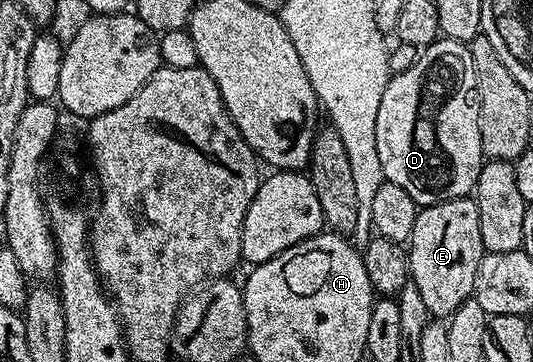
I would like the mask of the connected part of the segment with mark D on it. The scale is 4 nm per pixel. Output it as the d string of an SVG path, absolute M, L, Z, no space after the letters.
M440 37L420 53L413 68L405 68L405 72L392 74L387 79L381 108L377 108L377 156L381 160L384 179L405 188L420 208L465 198L474 191L485 159L479 127L479 89L468 43Z

